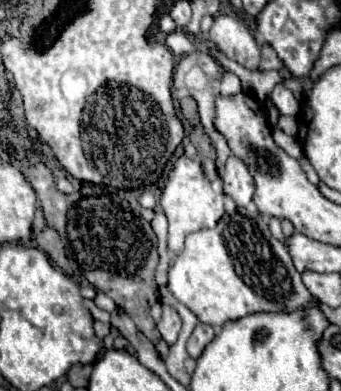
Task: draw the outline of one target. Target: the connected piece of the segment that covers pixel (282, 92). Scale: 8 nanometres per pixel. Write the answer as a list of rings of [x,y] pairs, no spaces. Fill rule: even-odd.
[[[282,82],[274,86],[274,90],[272,90],[272,102],[280,110],[280,114],[286,114],[286,116],[296,116],[298,110],[300,110],[300,104],[294,98],[292,90],[286,88]]]

